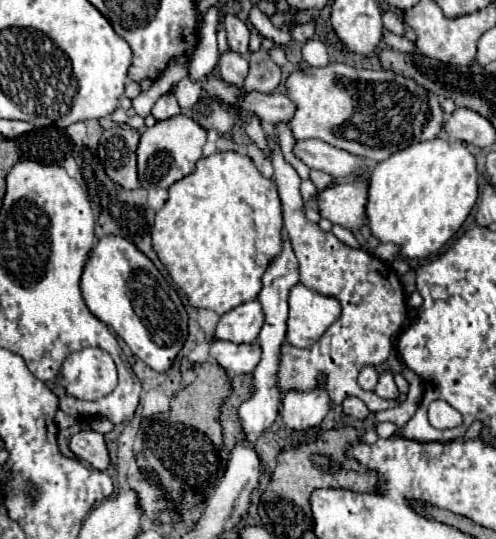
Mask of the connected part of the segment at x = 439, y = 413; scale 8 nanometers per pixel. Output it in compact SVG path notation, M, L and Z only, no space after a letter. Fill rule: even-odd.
M442 400L431 403L430 424L436 429L444 430L457 427L462 424L462 415L452 406Z

